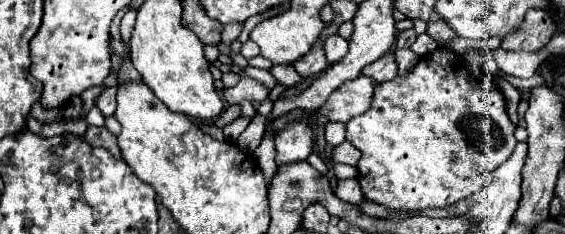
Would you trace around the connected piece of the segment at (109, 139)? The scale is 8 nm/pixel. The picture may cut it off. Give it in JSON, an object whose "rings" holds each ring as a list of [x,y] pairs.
{"rings":[[[89,127],[83,135],[83,139],[93,147],[105,147],[115,159],[121,157],[121,149],[117,145],[117,137],[109,133],[105,127]]]}

